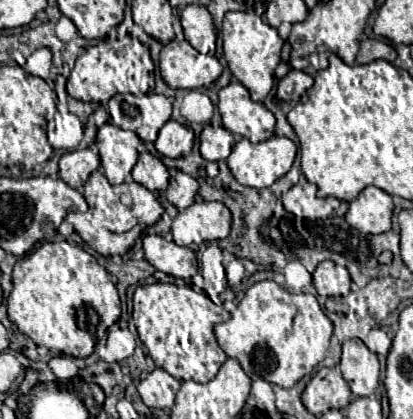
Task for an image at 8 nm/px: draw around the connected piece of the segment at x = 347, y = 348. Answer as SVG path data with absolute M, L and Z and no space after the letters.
M358 338L342 344L340 370L356 396L372 396L380 382L380 362Z

